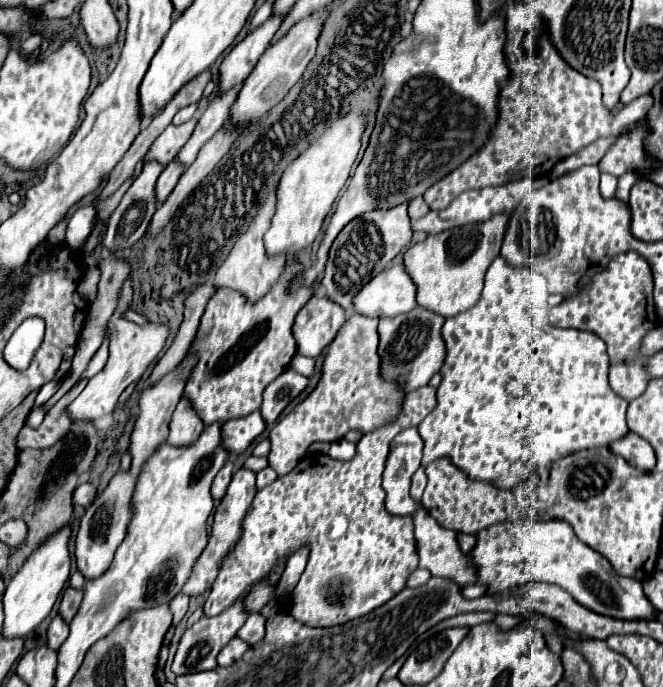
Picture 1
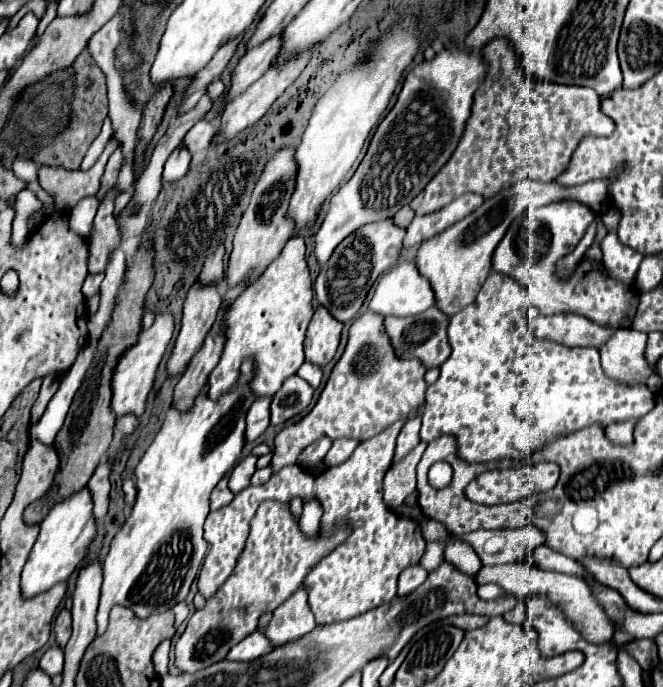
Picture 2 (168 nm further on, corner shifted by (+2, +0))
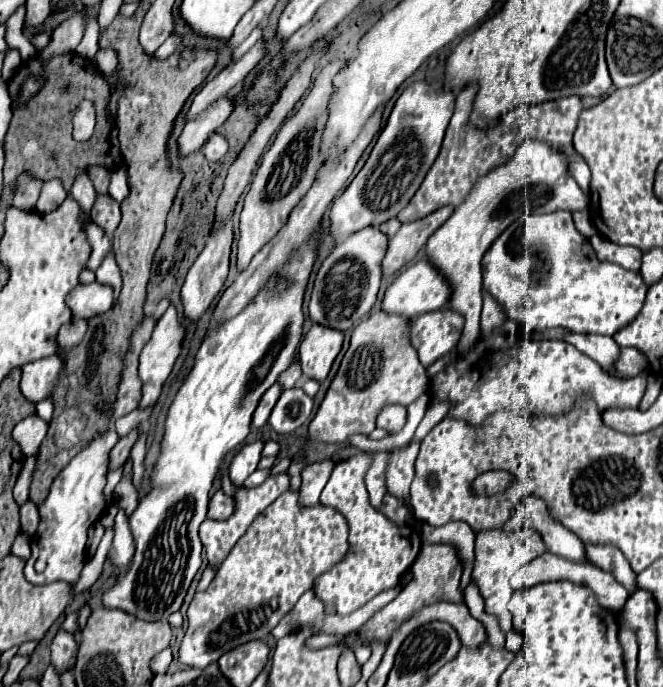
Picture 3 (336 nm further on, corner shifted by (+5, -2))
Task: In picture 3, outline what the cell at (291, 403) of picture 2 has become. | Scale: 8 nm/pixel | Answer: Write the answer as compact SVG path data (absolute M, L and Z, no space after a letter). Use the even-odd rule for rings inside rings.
M292 387L288 391L282 391L268 423L276 433L292 433L310 417L310 411L312 399L300 387Z

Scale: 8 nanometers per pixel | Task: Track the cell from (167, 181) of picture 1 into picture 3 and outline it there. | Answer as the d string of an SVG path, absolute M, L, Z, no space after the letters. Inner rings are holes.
M218 99L216 103L212 103L212 107L208 107L208 111L204 111L204 115L198 115L196 119L188 121L182 135L178 137L178 155L186 157L194 151L198 151L204 141L208 139L210 133L214 133L232 113L232 99Z

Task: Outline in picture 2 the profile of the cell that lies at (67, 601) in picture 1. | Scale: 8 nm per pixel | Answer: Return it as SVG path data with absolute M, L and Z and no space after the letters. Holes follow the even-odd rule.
M67 609L59 611L55 625L53 625L53 631L55 631L55 643L59 647L65 647L71 637L71 613Z

